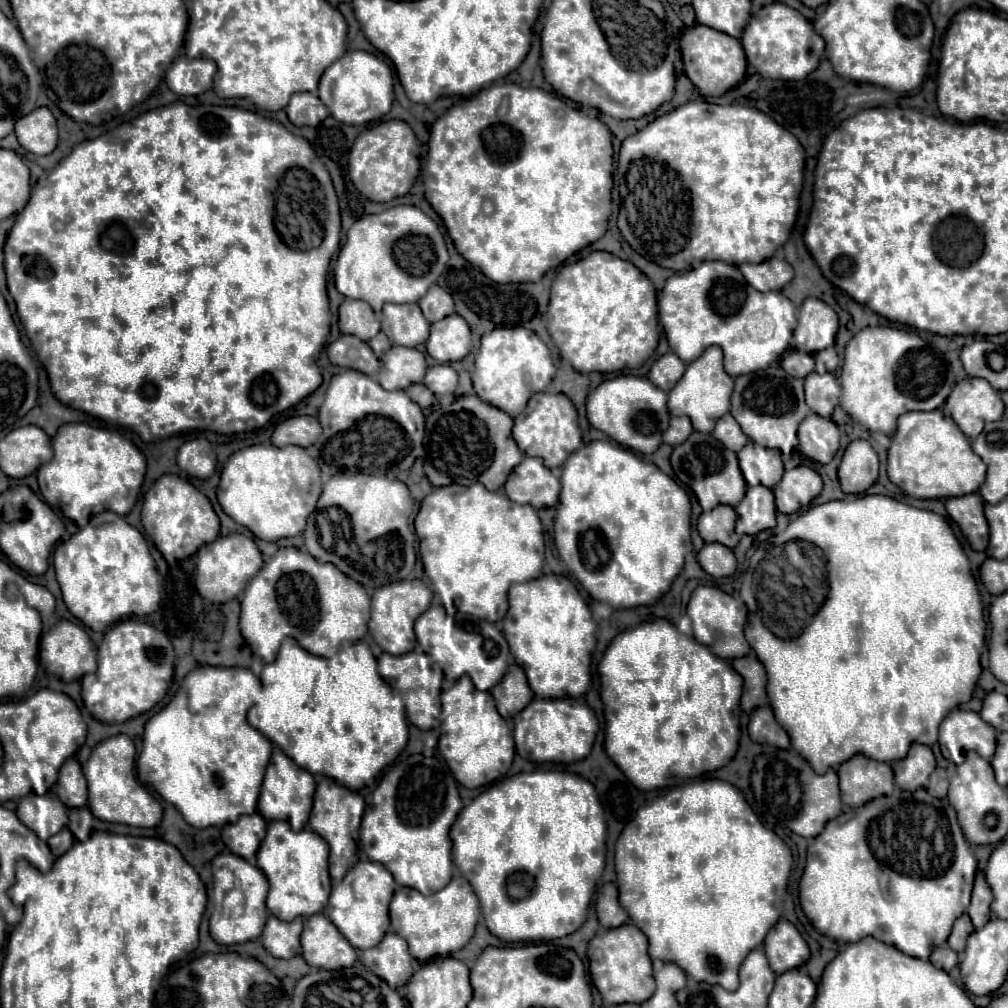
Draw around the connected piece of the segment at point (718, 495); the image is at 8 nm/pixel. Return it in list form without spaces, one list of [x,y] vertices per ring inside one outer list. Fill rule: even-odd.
[[[693,432],[687,438],[687,442],[675,446],[673,454],[671,454],[671,466],[675,470],[675,476],[695,492],[703,512],[709,512],[719,504],[737,506],[747,490],[747,484],[743,482],[743,474],[741,474],[739,464],[737,464],[737,454],[727,450],[711,434]]]

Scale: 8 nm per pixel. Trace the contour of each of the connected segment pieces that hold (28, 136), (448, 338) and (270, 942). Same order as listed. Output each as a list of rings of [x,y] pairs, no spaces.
[[[35,108],[15,124],[19,144],[37,156],[51,154],[57,146],[57,122],[49,108]]]
[[[451,314],[431,324],[431,336],[427,340],[427,352],[439,364],[463,360],[471,350],[469,324],[459,316]]]
[[[269,916],[261,934],[261,942],[271,956],[291,958],[301,952],[301,946],[299,946],[301,930],[303,930],[303,918],[283,922],[275,916]]]

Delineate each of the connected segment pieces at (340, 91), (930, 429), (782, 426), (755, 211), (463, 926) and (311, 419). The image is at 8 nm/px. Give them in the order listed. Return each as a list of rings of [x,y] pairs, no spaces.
[[[349,50],[333,62],[319,80],[319,98],[329,108],[331,116],[343,124],[357,126],[381,118],[393,104],[393,74],[385,60],[363,50]]]
[[[941,408],[931,412],[907,412],[899,416],[887,460],[893,484],[915,498],[951,498],[977,492],[985,482],[985,462],[973,452],[965,434]]]
[[[779,364],[767,370],[737,376],[731,396],[731,416],[739,422],[741,430],[757,444],[767,448],[779,448],[789,460],[797,450],[797,426],[809,414],[803,398],[803,380],[791,378]]]
[[[693,100],[693,102],[687,102],[667,114],[655,118],[643,130],[639,130],[637,134],[623,140],[617,170],[625,176],[629,194],[621,202],[617,226],[623,234],[623,238],[631,244],[631,248],[637,254],[641,254],[643,258],[647,258],[663,268],[671,268],[671,270],[685,268],[691,262],[691,258],[693,260],[723,260],[723,262],[729,262],[735,266],[743,264],[743,262],[751,262],[751,264],[763,262],[763,260],[771,258],[775,254],[775,250],[787,242],[789,232],[795,224],[797,210],[799,210],[799,194],[801,194],[801,186],[803,186],[803,164],[805,164],[805,150],[799,144],[799,140],[789,130],[779,126],[773,118],[769,118],[767,114],[763,114],[755,108],[749,108],[749,106],[733,106],[733,104],[717,106],[717,104],[709,104],[705,100]]]
[[[455,876],[443,890],[429,896],[419,894],[415,888],[399,886],[389,908],[391,928],[409,944],[415,960],[449,956],[461,950],[471,940],[479,918],[479,900],[463,876]]]
[[[295,416],[295,418],[281,422],[275,428],[271,442],[279,448],[289,446],[289,444],[307,448],[307,446],[317,442],[319,430],[321,430],[321,426],[319,426],[319,420],[315,416]]]

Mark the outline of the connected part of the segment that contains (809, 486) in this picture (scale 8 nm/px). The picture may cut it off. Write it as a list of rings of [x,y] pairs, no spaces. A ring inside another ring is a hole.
[[[797,466],[787,470],[779,484],[773,486],[777,510],[783,514],[795,514],[797,510],[809,506],[823,490],[821,476],[807,466]]]

